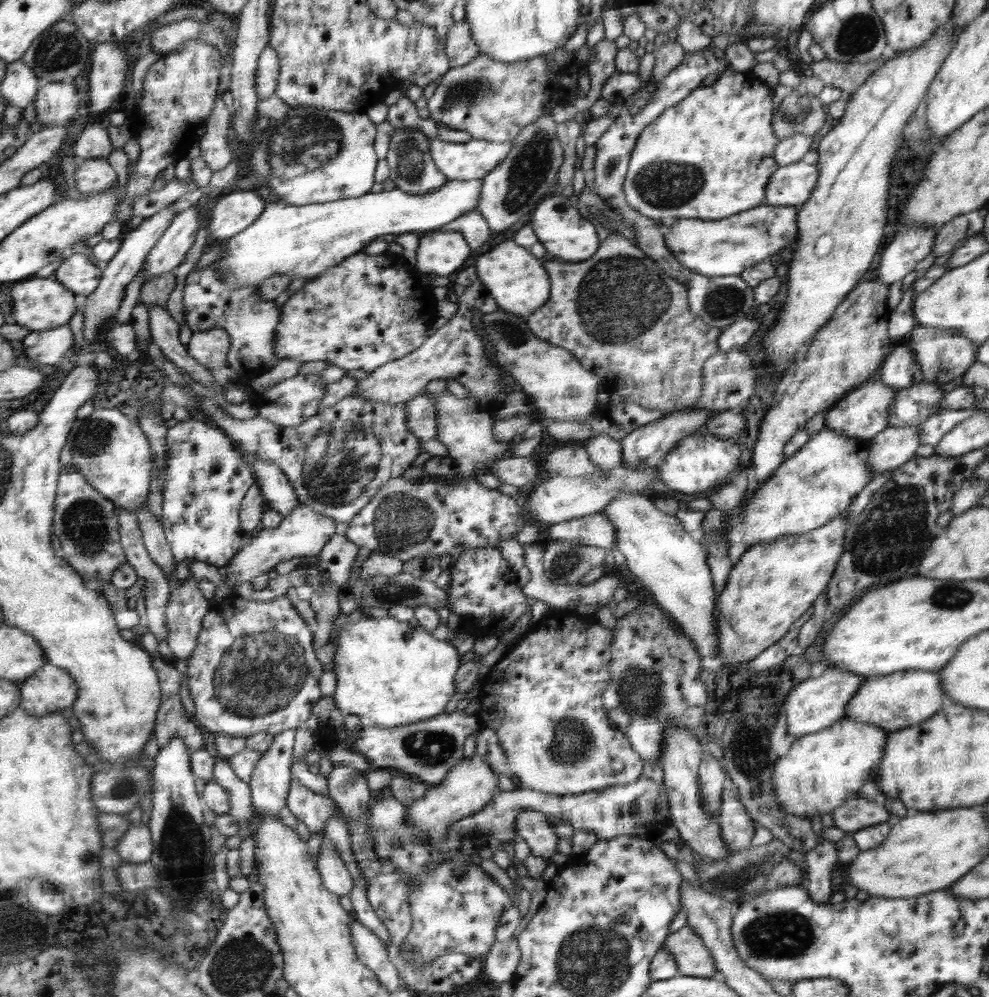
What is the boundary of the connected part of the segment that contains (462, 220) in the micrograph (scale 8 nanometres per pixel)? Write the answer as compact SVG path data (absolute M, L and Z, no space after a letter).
M477 211L464 213L456 221L444 225L442 230L456 230L465 235L467 242L471 245L471 250L480 252L480 248L488 242L491 230L486 219Z

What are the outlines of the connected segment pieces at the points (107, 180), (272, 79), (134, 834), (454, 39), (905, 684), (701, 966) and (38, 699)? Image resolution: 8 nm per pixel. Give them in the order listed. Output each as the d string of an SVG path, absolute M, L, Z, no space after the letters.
M83 159L76 164L74 182L78 192L86 195L96 194L116 185L117 174L107 159Z
M266 46L260 53L256 68L255 89L259 99L272 97L277 89L279 59L277 52Z
M139 822L132 826L120 838L115 846L116 852L124 863L143 863L152 856L153 844L150 840L149 826Z
M466 20L457 24L450 31L443 46L446 48L451 69L465 66L480 55L478 45L472 40L470 23Z
M908 670L866 678L854 697L848 701L844 717L879 726L888 733L928 720L947 698L939 671Z
M687 924L670 934L663 949L676 960L680 975L710 977L718 972L710 951Z
M46 664L26 681L16 682L20 693L19 707L30 715L43 717L54 712L66 711L76 702L78 696L78 683L68 670L53 664Z

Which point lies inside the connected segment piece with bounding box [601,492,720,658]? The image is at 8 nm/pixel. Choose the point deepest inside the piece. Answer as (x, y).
(670, 562)

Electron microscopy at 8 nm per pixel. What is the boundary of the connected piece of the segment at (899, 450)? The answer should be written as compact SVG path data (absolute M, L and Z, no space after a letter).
M919 425L888 426L872 438L867 461L874 477L902 466L916 455L920 446Z

